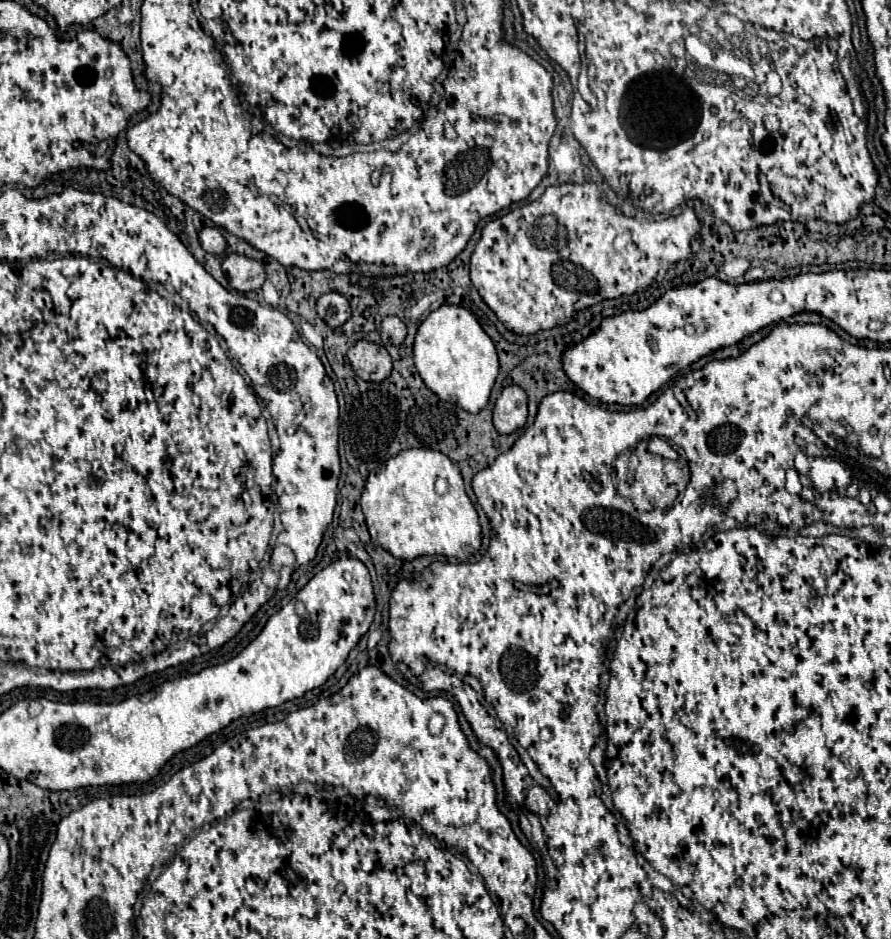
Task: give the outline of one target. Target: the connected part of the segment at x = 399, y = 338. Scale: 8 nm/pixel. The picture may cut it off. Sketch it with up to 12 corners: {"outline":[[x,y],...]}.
{"outline":[[396,315],[382,319],[380,335],[392,345],[406,339],[406,325]]}

